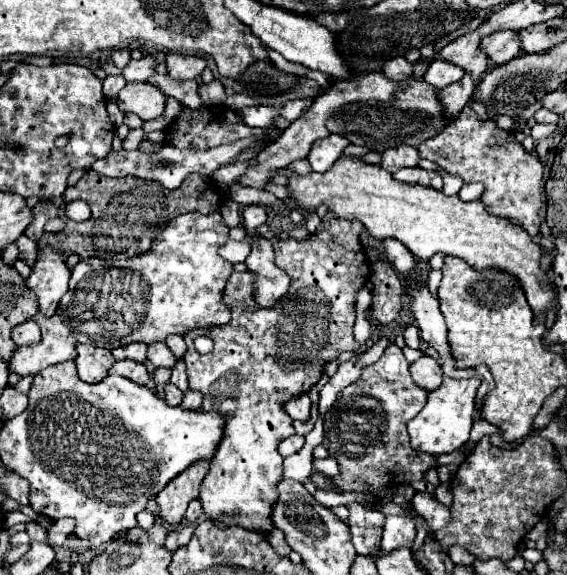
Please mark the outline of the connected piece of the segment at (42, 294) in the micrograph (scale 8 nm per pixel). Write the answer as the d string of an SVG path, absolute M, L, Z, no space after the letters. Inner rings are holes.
M37 245L37 259L27 279L27 287L35 291L41 313L55 313L61 297L69 289L69 277L71 271L65 265L63 253L55 253L51 245Z

